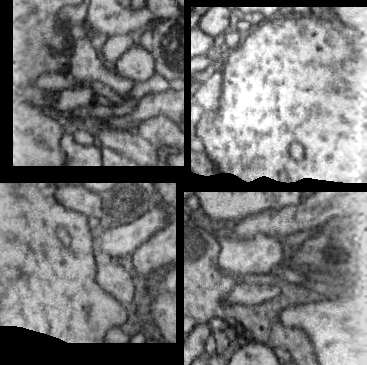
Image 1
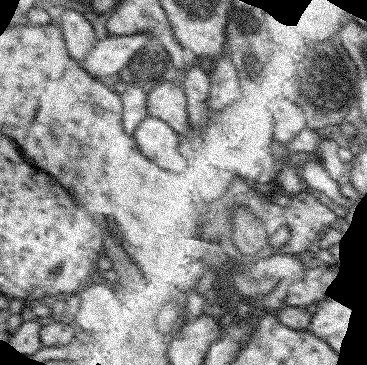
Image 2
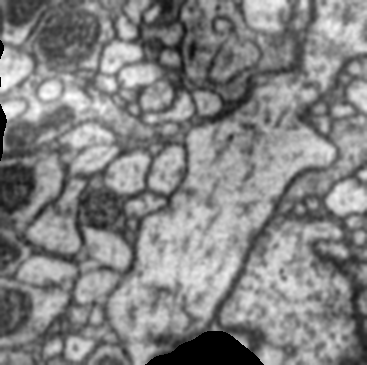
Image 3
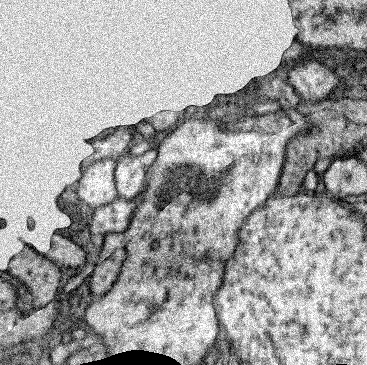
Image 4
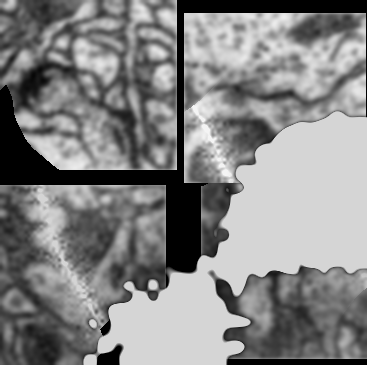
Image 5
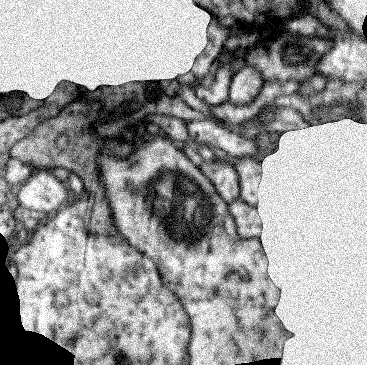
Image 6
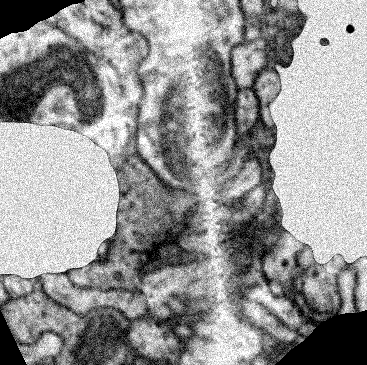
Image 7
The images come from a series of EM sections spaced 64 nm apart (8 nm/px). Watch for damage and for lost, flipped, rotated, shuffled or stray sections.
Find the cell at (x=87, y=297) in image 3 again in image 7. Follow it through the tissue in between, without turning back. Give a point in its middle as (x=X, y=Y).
(x=251, y=4)

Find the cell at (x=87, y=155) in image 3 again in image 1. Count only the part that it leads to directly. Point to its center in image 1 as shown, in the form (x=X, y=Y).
(x=129, y=144)

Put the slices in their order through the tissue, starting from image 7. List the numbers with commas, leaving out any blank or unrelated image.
7, 5, 6, 4, 1, 2, 3

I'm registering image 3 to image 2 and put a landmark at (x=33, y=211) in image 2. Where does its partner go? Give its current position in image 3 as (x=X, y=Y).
(x=281, y=291)

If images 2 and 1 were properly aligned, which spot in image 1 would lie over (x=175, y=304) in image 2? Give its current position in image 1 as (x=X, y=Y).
(x=271, y=290)

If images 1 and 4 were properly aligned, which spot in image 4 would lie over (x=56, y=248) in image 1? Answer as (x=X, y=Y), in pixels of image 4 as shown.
(x=164, y=249)

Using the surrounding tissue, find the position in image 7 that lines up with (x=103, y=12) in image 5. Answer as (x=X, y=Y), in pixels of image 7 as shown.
(x=239, y=240)

